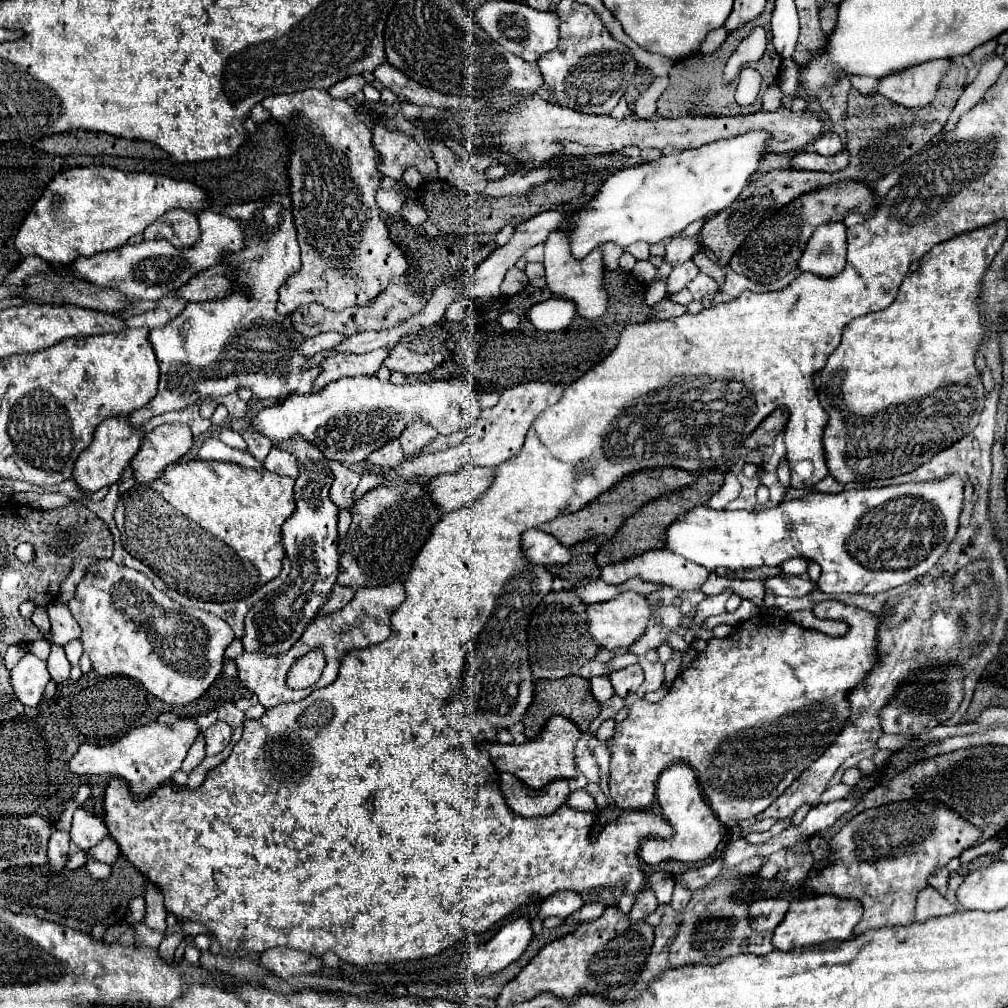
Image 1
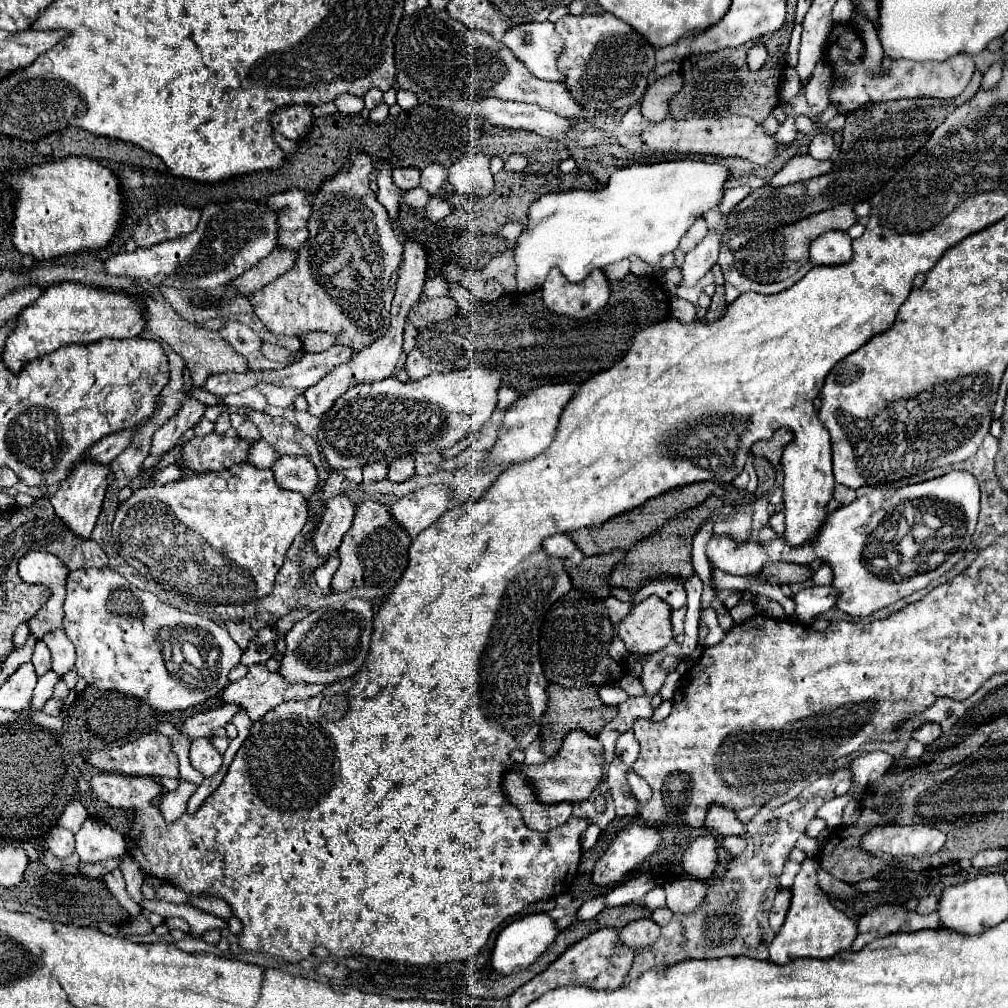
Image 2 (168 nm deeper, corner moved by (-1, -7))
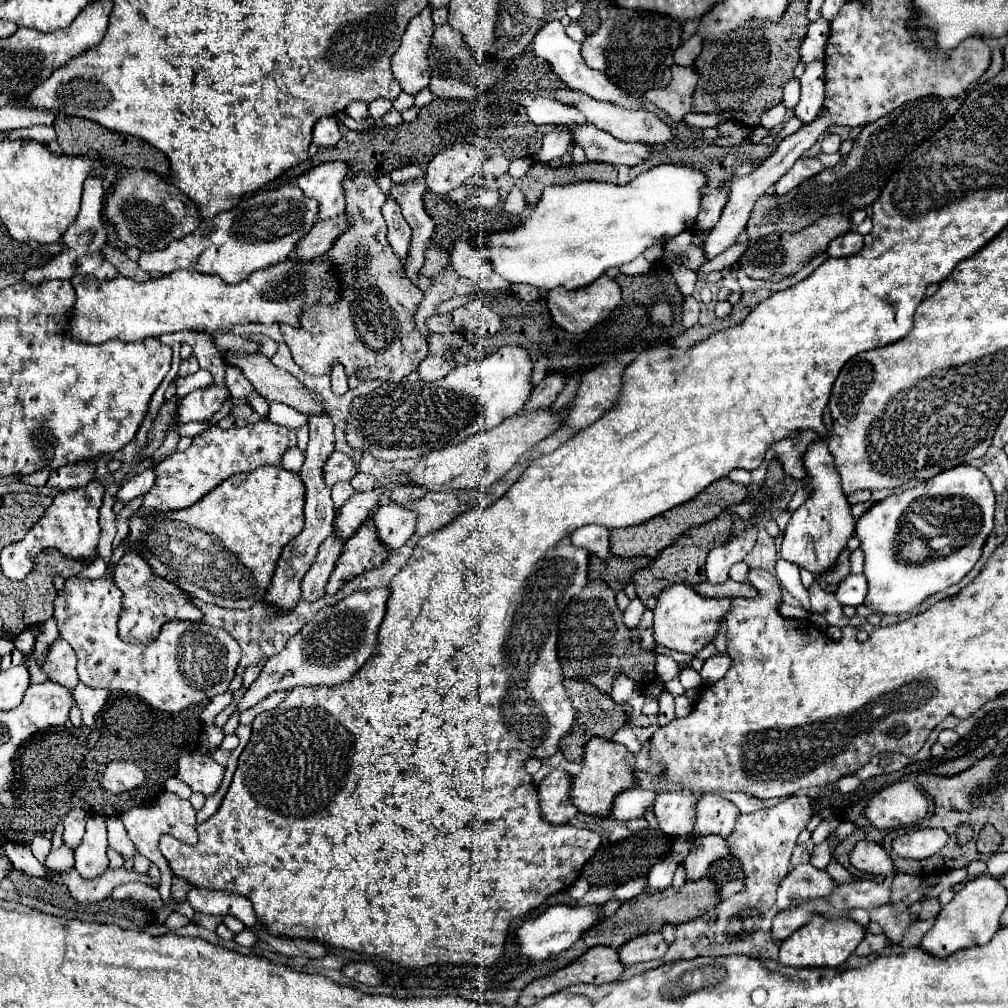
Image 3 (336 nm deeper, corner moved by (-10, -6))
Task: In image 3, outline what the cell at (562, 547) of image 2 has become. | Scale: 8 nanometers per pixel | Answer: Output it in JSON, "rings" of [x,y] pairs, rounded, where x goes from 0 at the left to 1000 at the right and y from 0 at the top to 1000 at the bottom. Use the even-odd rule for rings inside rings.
{"rings":[[[583,521],[575,523],[567,529],[567,539],[573,543],[583,545],[585,549],[593,551],[595,555],[605,553],[605,525],[597,521]]]}

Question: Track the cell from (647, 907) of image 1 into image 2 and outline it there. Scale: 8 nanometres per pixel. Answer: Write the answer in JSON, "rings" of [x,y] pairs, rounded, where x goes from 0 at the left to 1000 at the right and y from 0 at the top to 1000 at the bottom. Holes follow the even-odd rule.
{"rings":[[[636,911],[632,915],[618,919],[618,923],[614,923],[614,931],[620,938],[634,942],[638,938],[648,937],[654,931],[654,923],[656,921],[646,911]]]}

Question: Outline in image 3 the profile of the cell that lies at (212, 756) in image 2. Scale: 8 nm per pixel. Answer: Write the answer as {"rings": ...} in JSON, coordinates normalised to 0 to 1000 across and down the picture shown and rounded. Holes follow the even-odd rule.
{"rings":[[[188,747],[179,751],[175,771],[183,775],[192,787],[200,787],[202,791],[208,791],[210,787],[214,787],[214,783],[220,777],[222,761],[216,759],[210,751]]]}

